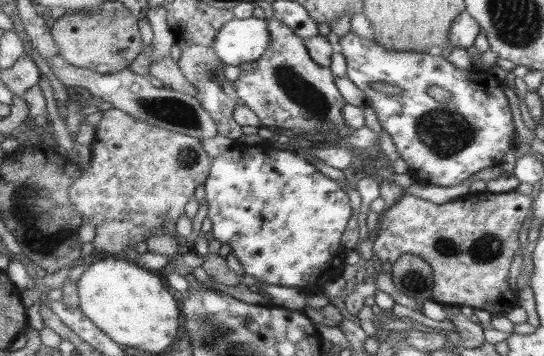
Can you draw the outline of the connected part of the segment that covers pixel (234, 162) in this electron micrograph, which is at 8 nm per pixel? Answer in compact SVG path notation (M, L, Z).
M237 144L211 160L203 188L204 201L208 204L205 217L211 222L212 236L229 247L244 273L266 284L296 288L308 295L321 292L326 282L341 277L346 250L340 245L340 237L352 212L347 195L336 182L294 155L290 147Z

